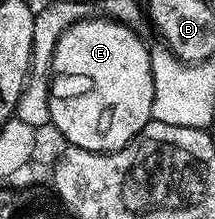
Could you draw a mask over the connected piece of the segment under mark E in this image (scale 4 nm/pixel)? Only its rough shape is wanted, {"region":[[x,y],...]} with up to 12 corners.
{"region":[[86,18],[58,38],[51,123],[126,148],[153,120],[150,45]]}

